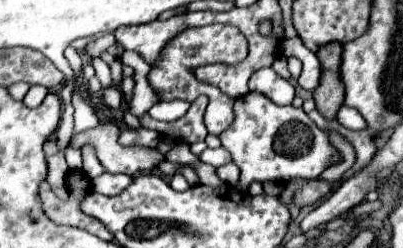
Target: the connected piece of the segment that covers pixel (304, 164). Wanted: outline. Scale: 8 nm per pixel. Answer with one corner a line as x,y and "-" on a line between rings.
247,93
235,101
235,121
219,135
219,139
241,171
239,181
233,185
239,193
247,193
253,181
315,179
325,169
343,161
341,153
327,139
327,133
321,131
303,109
275,105
261,93

